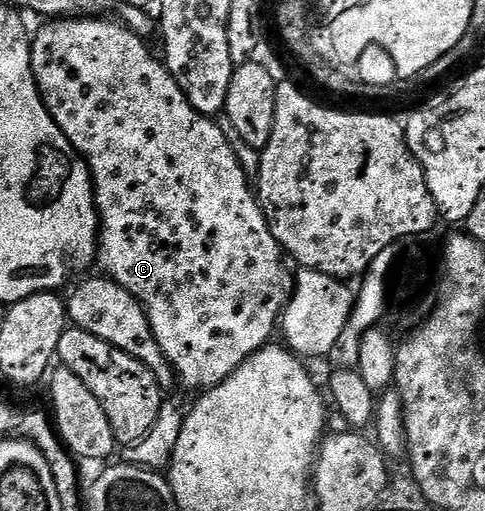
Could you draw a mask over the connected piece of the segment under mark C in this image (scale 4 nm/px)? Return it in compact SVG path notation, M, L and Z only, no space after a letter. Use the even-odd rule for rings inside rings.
M84 17L81 19L57 19L54 21L44 22L44 27L39 32L34 32L31 40L31 68L33 69L33 77L35 84L39 87L39 92L43 98L44 105L47 106L47 111L53 117L53 121L61 129L61 133L65 133L67 140L75 146L76 151L83 156L88 171L91 172L91 181L95 189L95 209L99 213L99 234L97 236L97 263L98 266L103 266L106 278L112 279L115 283L120 283L126 291L137 300L145 309L145 313L149 317L149 325L153 329L153 337L157 337L157 345L161 345L161 353L169 361L169 365L174 369L178 382L184 383L189 390L194 393L202 393L209 390L211 387L221 385L221 381L225 381L237 368L244 363L245 360L253 353L257 353L261 348L268 346L272 342L271 334L276 334L277 324L280 322L288 299L291 296L293 279L285 268L283 268L283 259L285 260L285 252L280 247L277 240L273 237L273 233L269 229L267 219L263 215L263 210L259 208L256 192L247 182L249 176L243 171L241 165L238 164L237 157L234 156L233 149L230 148L229 142L218 128L214 118L197 113L197 109L193 109L193 105L185 97L185 93L177 85L174 77L168 73L166 66L158 58L157 60L151 56L151 51L146 47L144 40L140 36L134 35L129 28L123 26L118 21L112 21L107 17Z

